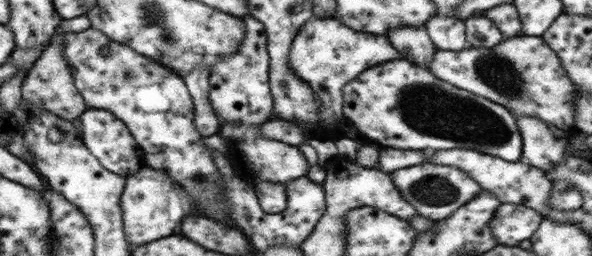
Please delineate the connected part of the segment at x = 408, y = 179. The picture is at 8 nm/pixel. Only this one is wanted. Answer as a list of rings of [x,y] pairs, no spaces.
[[[426,162],[422,165],[398,169],[392,173],[392,177],[400,189],[402,198],[418,210],[418,215],[435,222],[446,219],[458,207],[468,203],[470,199],[474,199],[482,191],[482,187],[474,179],[470,179],[466,171],[460,171],[452,166],[440,165],[440,163]]]

